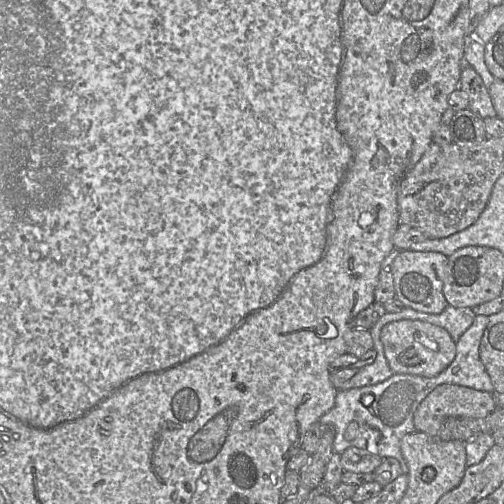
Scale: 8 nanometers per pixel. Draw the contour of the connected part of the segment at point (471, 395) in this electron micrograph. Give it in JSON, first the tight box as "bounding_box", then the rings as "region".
{"bounding_box":[413,384,496,436],"region":[[[441,384],[432,390],[418,405],[413,422],[416,431],[438,436],[443,420],[448,417],[485,418],[496,409],[493,393],[455,384]]]}

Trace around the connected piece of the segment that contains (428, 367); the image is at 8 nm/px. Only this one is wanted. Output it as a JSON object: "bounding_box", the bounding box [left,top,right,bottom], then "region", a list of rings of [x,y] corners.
{"bounding_box":[381,320,456,377],"region":[[[399,320],[386,324],[381,330],[384,355],[394,374],[434,377],[446,369],[456,355],[456,343],[439,326],[421,320]]]}

